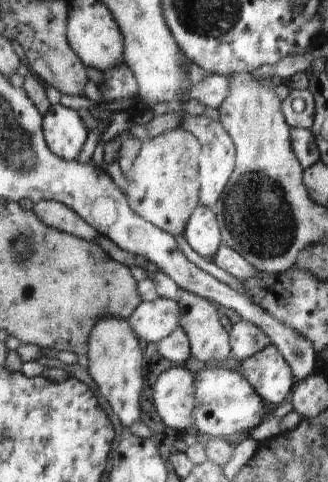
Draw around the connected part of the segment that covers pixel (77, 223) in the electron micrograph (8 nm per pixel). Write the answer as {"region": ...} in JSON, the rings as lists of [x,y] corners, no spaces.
{"region":[[[41,200],[33,204],[31,211],[47,227],[70,233],[79,239],[94,241],[100,235],[97,230],[90,226],[90,223],[79,217],[65,204],[51,200]]]}

